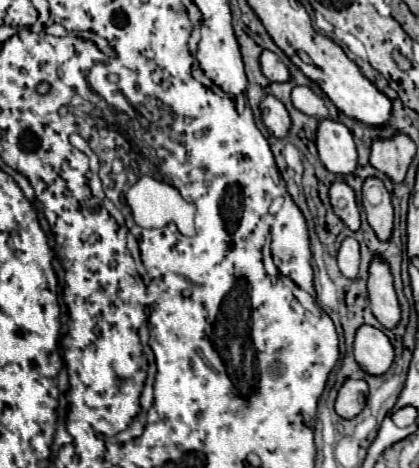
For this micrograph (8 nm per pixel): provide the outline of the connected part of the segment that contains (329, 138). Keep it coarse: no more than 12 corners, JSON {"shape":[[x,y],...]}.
{"shape":[[321,120],[317,150],[325,168],[355,172],[355,142],[347,126]]}

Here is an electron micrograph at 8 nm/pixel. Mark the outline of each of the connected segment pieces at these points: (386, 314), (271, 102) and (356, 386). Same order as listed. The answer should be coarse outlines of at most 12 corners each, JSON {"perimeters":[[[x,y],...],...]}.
{"perimeters":[[[369,266],[373,316],[391,330],[401,322],[401,306],[389,266]],[[275,96],[261,102],[261,118],[275,138],[291,128],[287,108]],[[349,378],[337,394],[335,412],[355,418],[367,402],[367,382]]]}

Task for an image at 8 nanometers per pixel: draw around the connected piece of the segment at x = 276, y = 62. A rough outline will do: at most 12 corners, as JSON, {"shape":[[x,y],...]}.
{"shape":[[271,50],[261,54],[261,70],[271,82],[289,80],[287,66]]}

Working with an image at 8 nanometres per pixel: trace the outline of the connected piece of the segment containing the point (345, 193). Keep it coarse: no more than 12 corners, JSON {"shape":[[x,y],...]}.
{"shape":[[345,182],[329,190],[335,214],[357,232],[361,216],[355,192]]}

